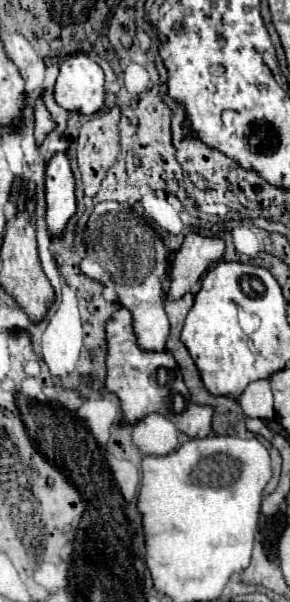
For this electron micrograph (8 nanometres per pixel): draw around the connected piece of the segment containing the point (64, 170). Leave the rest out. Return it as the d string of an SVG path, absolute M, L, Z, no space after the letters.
M55 154L47 164L45 174L45 198L47 198L47 226L53 238L63 238L65 226L77 212L75 178L69 158Z

